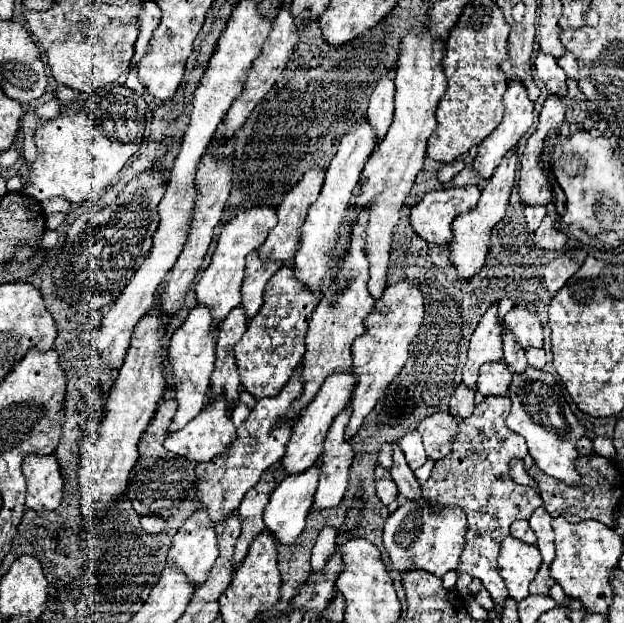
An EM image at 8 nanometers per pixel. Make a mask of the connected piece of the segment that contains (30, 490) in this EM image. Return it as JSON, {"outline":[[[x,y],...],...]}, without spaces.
{"outline":[[[29,455],[23,461],[27,479],[27,507],[35,511],[53,511],[63,497],[63,477],[55,455]]]}

